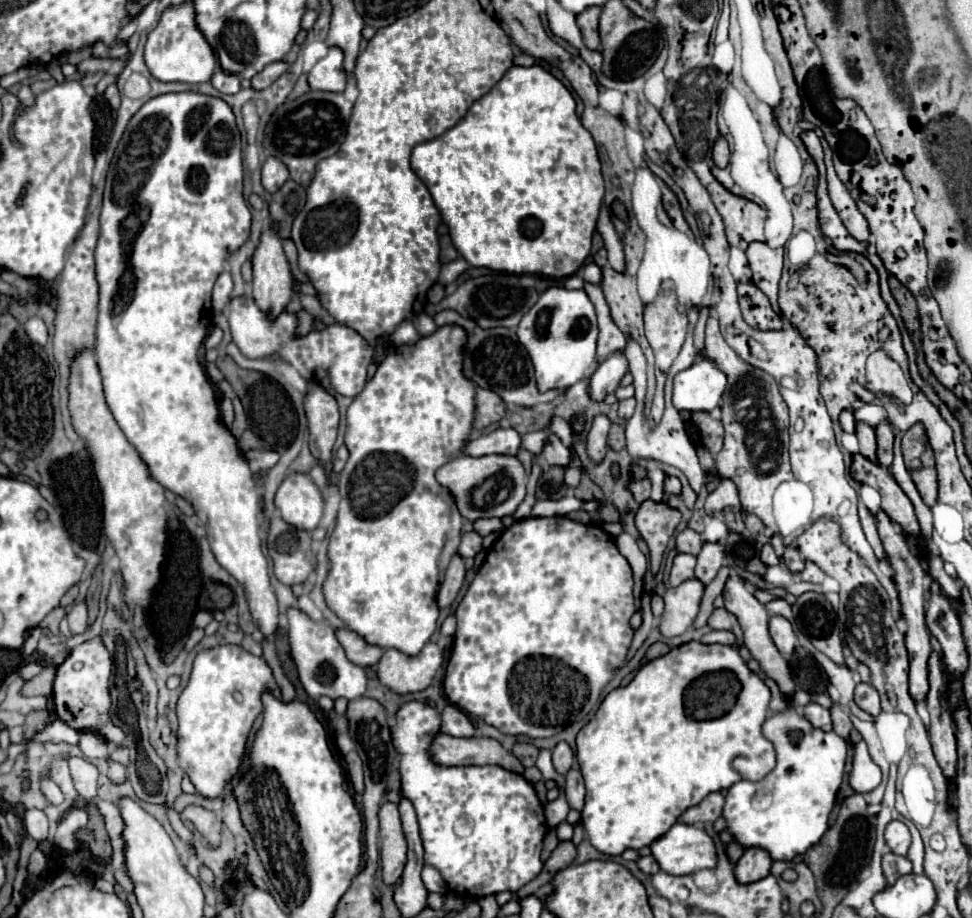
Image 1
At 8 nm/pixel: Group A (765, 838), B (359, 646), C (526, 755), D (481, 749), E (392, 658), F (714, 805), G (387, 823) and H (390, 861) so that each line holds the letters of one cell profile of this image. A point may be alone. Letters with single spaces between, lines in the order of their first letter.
A
B
C
D
E
F
G H

